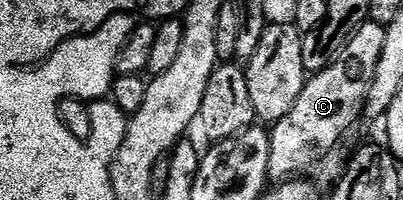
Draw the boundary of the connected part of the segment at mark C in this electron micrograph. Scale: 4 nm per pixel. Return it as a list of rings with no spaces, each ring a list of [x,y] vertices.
[[[364,23],[350,37],[344,51],[326,69],[315,72],[305,82],[302,93],[298,93],[298,101],[294,101],[294,109],[286,113],[271,128],[270,134],[270,165],[268,177],[272,181],[288,181],[293,177],[300,177],[303,171],[311,169],[315,163],[320,163],[340,143],[340,138],[359,121],[360,115],[365,114],[368,94],[374,81],[374,73],[378,69],[378,61],[382,57],[382,49],[386,45],[387,26],[383,23]]]

